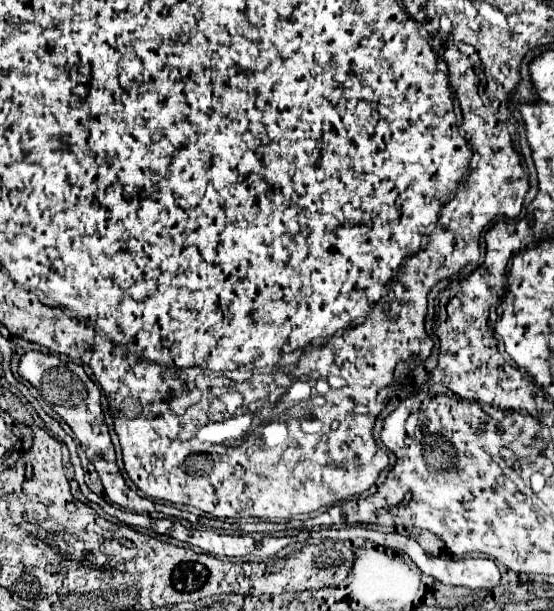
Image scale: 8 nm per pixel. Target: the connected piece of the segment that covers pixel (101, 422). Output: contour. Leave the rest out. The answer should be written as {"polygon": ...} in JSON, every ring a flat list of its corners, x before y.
{"polygon":[[33,350,33,352,27,352,27,354,21,358,21,362,19,362,19,374,21,374,25,380,29,380,29,382,43,394,43,400,49,402,49,406,71,426,71,430,73,430,73,434,77,436,81,448,85,450,89,462,95,466,99,478,101,478,101,482,103,482,103,488,105,488,107,498,109,498,111,502,123,506,125,510,133,510,133,512,151,510,153,502,151,502,149,498,145,498,143,492,133,484,124,469,121,446,114,430,113,417,112,414,109,413,107,399,103,396,103,408,101,408,101,390,99,390,99,386,89,378,89,375,93,375,91,368,85,364,81,366,81,364,77,364,77,362,79,363,79,361,73,362,71,358,65,358,65,356,43,354,43,352,35,352,35,350]]}

